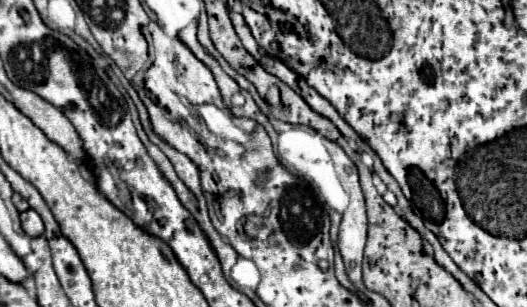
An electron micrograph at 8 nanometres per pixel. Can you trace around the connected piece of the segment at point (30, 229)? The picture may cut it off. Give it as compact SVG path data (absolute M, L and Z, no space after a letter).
M28 208L26 212L20 214L20 220L22 220L22 228L24 228L24 232L26 232L30 238L34 238L34 236L42 236L42 234L44 234L44 224L42 224L42 218L38 216L36 210Z

